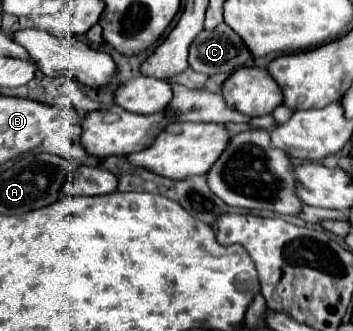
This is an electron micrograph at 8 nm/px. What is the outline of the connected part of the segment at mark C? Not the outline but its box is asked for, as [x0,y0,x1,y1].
[188,23,252,75]

